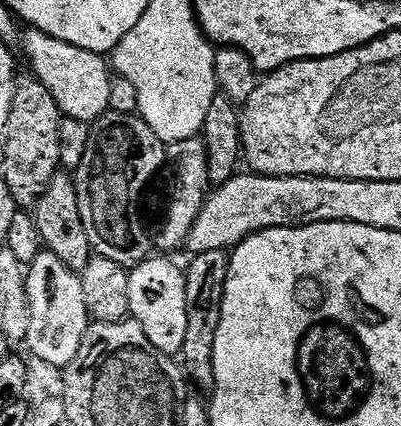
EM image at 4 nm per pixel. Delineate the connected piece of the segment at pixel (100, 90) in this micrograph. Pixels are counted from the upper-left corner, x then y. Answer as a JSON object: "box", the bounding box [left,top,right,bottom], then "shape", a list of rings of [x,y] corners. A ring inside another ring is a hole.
{"box":[23,28,113,125],"shape":[[[28,28],[23,33],[24,52],[32,63],[31,75],[54,94],[54,102],[58,102],[61,113],[67,119],[80,120],[91,125],[98,117],[110,109],[110,86],[113,73],[110,64],[101,53],[82,50],[78,46],[70,46],[70,42],[62,42],[58,38],[50,38],[37,28]]]}

